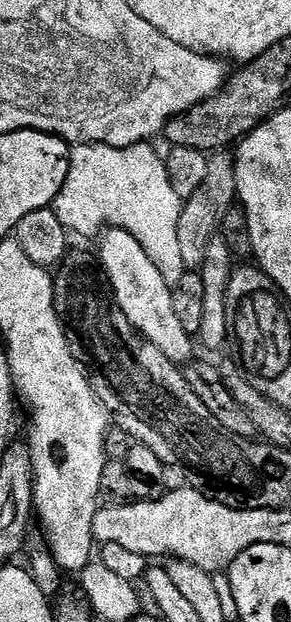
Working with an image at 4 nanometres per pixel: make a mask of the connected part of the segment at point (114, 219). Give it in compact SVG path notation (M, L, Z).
M76 145L71 151L69 176L54 200L53 209L57 220L61 220L69 232L75 233L76 230L79 234L98 235L106 226L129 232L139 241L141 248L145 248L149 260L157 264L161 276L165 276L168 286L172 287L185 272L181 248L177 245L177 224L181 220L184 199L179 198L177 192L173 192L173 184L169 184L166 161L160 155L158 158L155 154L143 154L143 149L142 145L125 148Z

